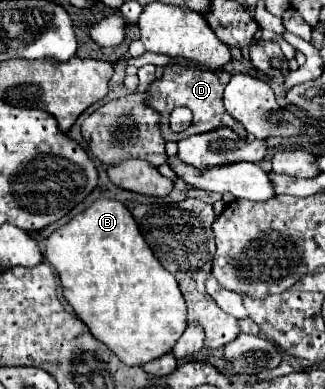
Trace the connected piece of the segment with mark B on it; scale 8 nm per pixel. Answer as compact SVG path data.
M98 199L84 213L54 231L46 241L46 259L58 271L64 299L84 321L90 333L102 341L124 365L144 365L172 351L186 329L186 303L178 289L178 281L156 261L152 249L144 241L130 209L120 201Z

